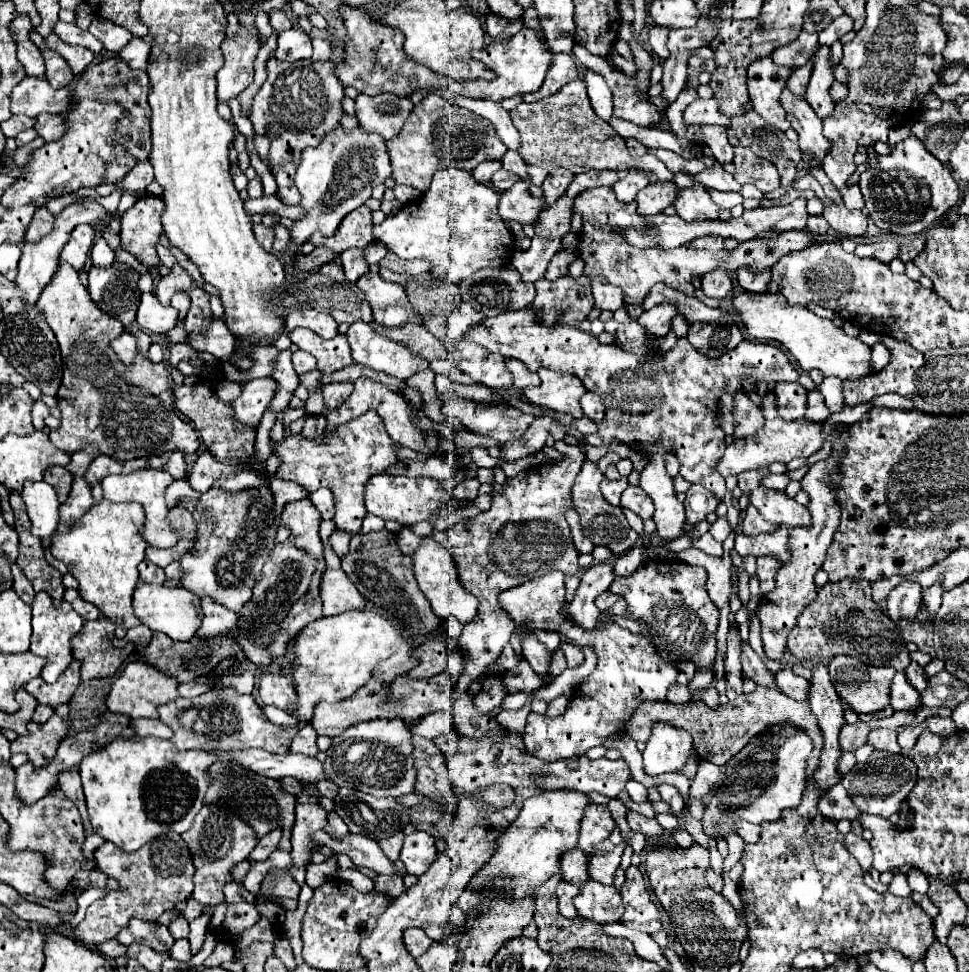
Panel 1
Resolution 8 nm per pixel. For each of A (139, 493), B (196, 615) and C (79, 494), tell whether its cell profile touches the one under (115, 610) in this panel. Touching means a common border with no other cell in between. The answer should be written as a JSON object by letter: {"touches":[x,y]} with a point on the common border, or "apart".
{"A":{"touches":[143,511]},"B":{"touches":[132,605]},"C":{"touches":[77,520]}}

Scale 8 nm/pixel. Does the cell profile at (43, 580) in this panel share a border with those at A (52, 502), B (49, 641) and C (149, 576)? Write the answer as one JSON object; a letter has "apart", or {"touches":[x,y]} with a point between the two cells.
{"A":{"touches":[28,517]},"B":{"touches":[50,596]},"C":"apart"}

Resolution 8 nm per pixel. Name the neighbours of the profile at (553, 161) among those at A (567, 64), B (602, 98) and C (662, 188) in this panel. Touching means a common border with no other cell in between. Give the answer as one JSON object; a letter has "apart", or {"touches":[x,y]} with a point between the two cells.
{"A":{"touches":[550,95]},"B":{"touches":[590,103]},"C":{"touches":[663,180]}}

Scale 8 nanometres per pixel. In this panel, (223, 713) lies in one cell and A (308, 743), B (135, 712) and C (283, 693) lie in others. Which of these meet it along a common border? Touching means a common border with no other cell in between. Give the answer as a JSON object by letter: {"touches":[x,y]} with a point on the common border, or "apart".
{"A":{"touches":[292,737]},"B":{"touches":[165,703]},"C":{"touches":[257,699]}}

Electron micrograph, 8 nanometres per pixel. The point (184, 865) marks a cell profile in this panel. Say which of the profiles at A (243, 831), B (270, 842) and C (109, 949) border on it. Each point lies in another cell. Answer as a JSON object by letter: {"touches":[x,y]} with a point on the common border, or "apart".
{"A":{"touches":[192,862]},"B":"apart","C":{"touches":[105,941]}}

